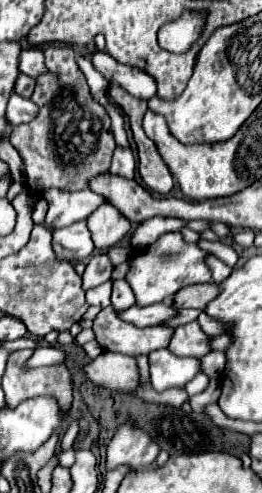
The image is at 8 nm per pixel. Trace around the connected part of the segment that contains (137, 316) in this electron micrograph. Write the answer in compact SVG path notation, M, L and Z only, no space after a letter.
M156 303L156 305L148 305L148 307L134 305L132 309L118 313L118 315L136 327L154 327L164 321L170 321L172 317L176 317L176 313L178 311L174 307L170 307L166 303Z

